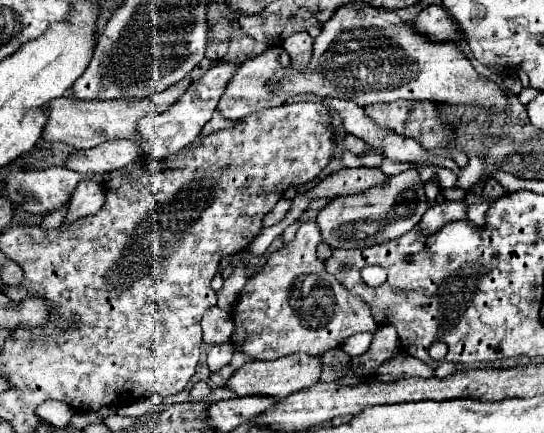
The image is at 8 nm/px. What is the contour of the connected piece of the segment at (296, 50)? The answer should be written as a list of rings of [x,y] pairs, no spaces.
[[[295,33],[283,41],[283,49],[289,53],[293,67],[305,69],[313,57],[313,39],[309,33]]]

